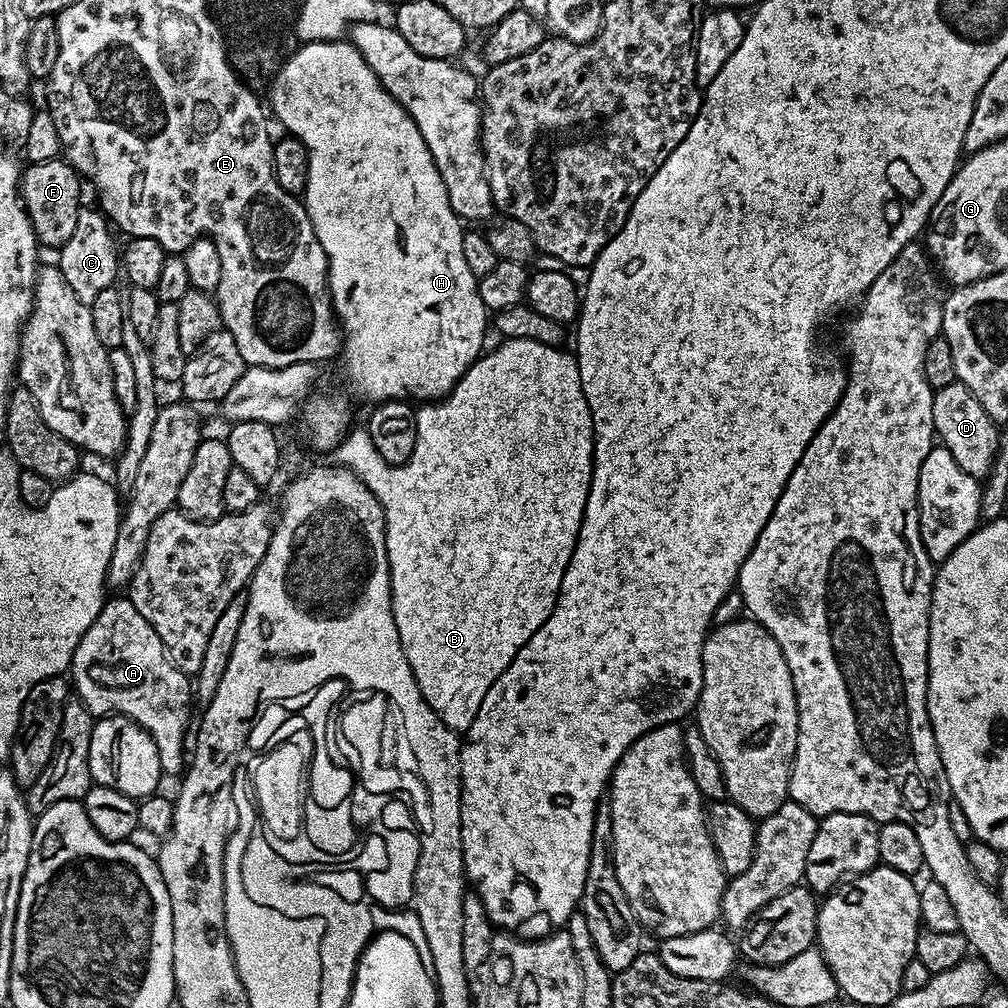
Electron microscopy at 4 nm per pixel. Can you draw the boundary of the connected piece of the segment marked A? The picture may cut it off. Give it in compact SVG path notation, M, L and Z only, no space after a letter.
M105 599L98 618L74 650L70 684L93 717L126 716L144 728L158 746L160 770L165 777L179 777L185 771L184 735L194 709L194 688L189 677L172 664L164 643L154 634L154 626L134 610L131 600Z

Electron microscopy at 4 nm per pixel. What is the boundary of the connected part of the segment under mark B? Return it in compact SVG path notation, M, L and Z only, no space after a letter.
M505 339L500 343L502 344L498 345L493 352L485 351L483 355L477 358L466 370L466 374L462 379L452 387L452 391L447 396L443 397L439 402L421 403L415 409L416 441L414 442L414 454L410 454L410 458L405 464L391 464L390 462L386 462L386 458L378 456L372 445L371 438L368 436L367 431L364 430L360 430L360 432L356 432L356 430L349 431L348 435L334 449L334 455L336 455L335 463L341 468L348 468L359 480L362 480L367 488L376 495L378 502L382 506L382 510L384 511L386 554L388 555L390 586L392 587L394 626L398 626L398 638L402 642L402 650L406 654L406 662L410 662L410 670L418 682L418 690L422 694L422 698L430 706L430 710L434 710L434 714L438 714L438 718L442 718L444 725L451 732L457 734L463 734L468 731L469 726L474 722L474 718L482 706L482 698L486 698L486 690L490 690L490 686L494 686L494 682L502 674L502 670L506 670L506 666L510 666L510 662L514 662L518 650L522 650L522 646L526 646L526 642L530 642L532 635L544 625L546 618L550 618L550 614L556 608L556 600L560 597L562 578L566 574L566 566L570 566L570 558L576 549L578 534L582 526L582 518L586 510L586 498L590 494L590 486L592 485L592 415L590 414L590 406L586 402L586 394L582 390L582 378L576 365L575 355L571 351L568 351L569 353L563 352L565 350L563 347L552 347L538 341Z

